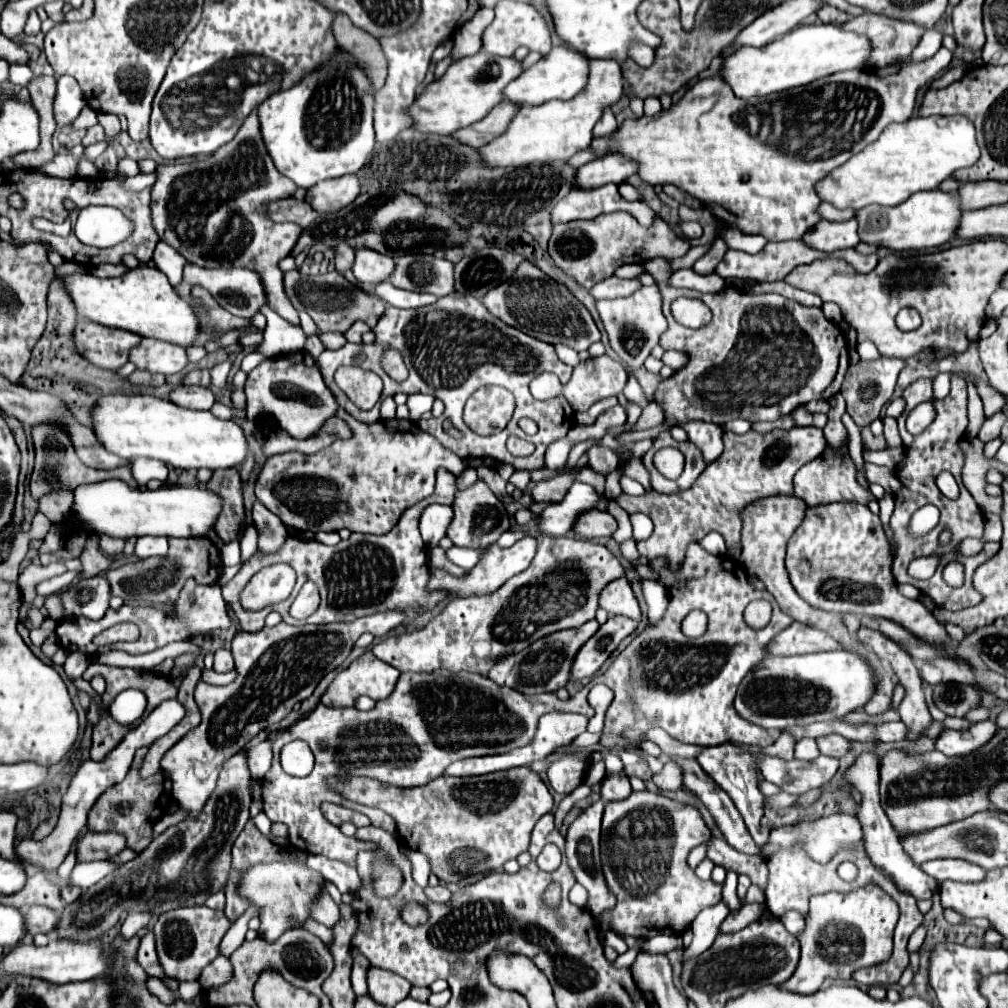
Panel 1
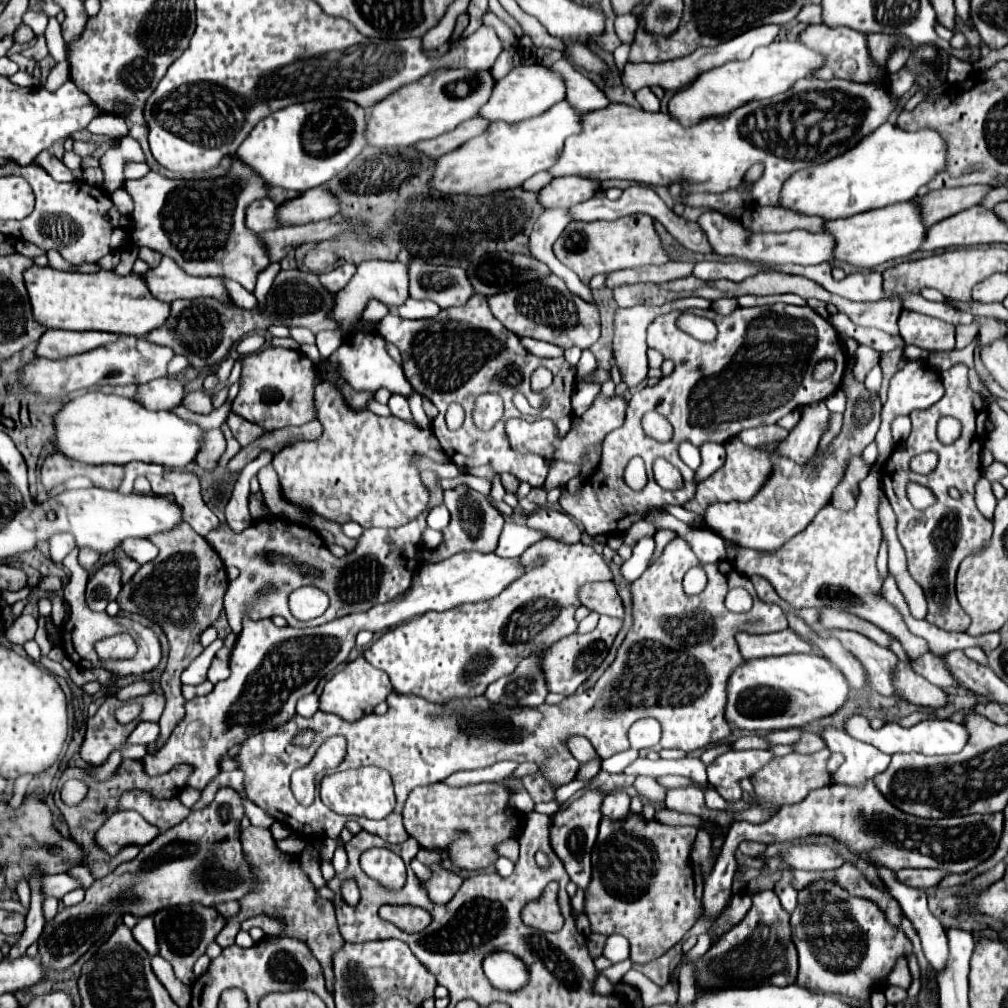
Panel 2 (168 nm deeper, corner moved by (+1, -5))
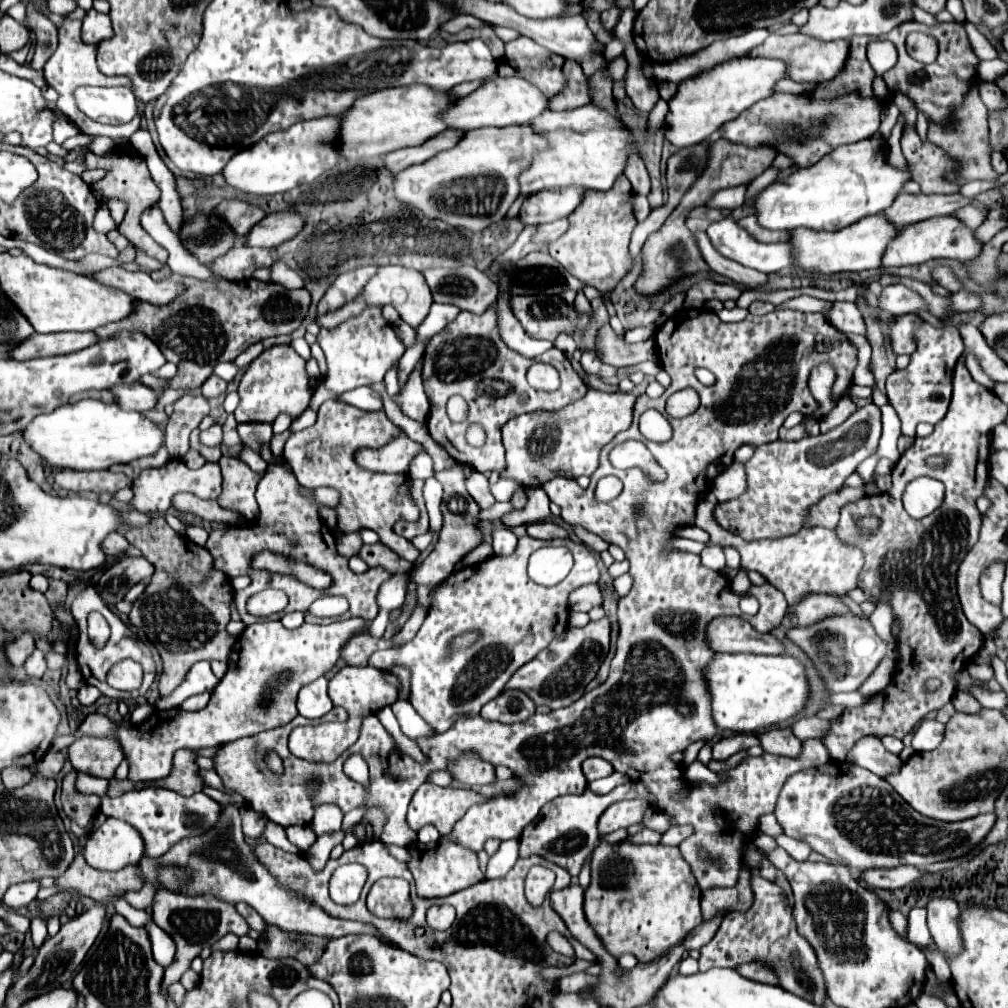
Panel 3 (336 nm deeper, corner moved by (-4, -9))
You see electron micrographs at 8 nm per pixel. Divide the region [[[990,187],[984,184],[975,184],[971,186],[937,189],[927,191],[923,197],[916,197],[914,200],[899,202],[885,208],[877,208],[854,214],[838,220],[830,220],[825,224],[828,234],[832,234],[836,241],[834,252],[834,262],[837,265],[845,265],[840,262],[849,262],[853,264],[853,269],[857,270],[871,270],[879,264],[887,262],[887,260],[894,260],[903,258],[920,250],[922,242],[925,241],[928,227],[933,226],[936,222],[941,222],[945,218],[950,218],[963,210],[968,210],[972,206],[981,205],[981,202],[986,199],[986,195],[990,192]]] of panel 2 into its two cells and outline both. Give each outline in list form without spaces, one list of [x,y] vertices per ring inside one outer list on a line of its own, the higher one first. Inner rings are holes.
[[[984,184],[937,189],[927,191],[926,195],[921,198],[916,197],[916,201],[924,215],[925,226],[930,227],[972,206],[981,205],[990,189]]]
[[[916,199],[830,220],[825,224],[825,228],[836,241],[835,264],[845,265],[840,262],[849,262],[855,266],[852,268],[857,270],[871,270],[887,260],[903,258],[917,252],[925,241],[928,230]]]

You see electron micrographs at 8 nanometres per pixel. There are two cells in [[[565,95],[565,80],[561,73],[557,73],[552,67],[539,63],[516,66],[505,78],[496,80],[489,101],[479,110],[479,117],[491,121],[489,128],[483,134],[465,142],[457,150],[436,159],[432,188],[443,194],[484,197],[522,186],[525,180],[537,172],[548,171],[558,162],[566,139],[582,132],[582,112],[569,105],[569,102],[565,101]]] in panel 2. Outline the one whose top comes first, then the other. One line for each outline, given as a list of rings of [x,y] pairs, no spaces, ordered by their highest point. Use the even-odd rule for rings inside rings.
[[[539,63],[529,66],[516,66],[505,78],[496,80],[493,93],[489,101],[479,110],[479,117],[491,122],[519,122],[534,116],[540,116],[551,106],[565,101],[566,86],[561,73],[557,73],[552,67],[546,67]]]
[[[566,101],[554,104],[540,116],[519,122],[491,122],[483,134],[436,159],[432,188],[443,194],[484,197],[522,186],[537,172],[548,171],[556,165],[566,139],[581,132],[582,112]]]

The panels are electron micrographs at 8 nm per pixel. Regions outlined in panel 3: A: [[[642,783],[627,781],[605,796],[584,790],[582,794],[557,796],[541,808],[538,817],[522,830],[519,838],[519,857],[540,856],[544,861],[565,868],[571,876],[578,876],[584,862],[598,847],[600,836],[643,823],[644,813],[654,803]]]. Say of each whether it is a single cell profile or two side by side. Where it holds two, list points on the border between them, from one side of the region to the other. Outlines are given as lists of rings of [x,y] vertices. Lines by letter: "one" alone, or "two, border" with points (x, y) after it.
A: two, border (650, 805), (645, 800), (639, 798), (616, 801), (598, 818), (596, 826), (601, 834)

